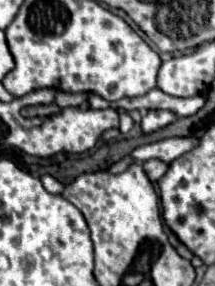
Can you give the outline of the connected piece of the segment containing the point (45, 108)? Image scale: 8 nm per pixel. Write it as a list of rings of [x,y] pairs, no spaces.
[[[56,103],[52,105],[36,105],[36,107],[28,107],[28,117],[48,117],[48,115],[54,115],[58,109]]]

